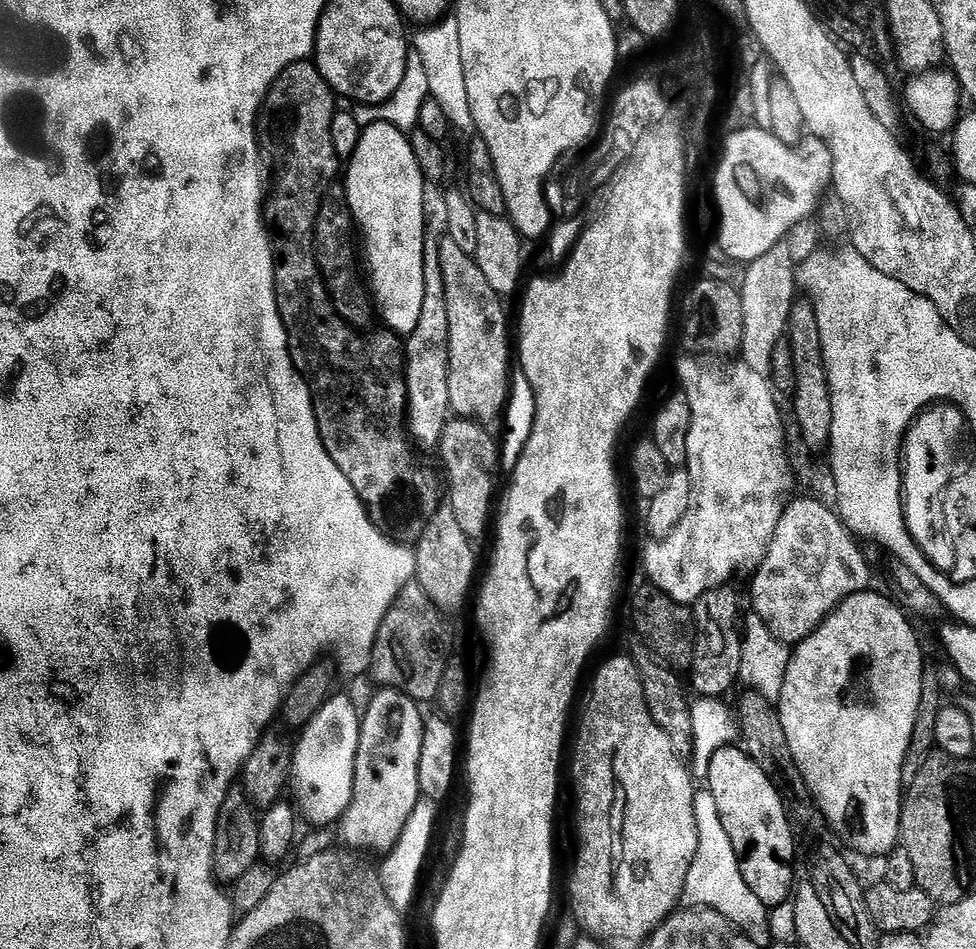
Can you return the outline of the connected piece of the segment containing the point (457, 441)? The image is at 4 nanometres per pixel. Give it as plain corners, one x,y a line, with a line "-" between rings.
463,418
449,419
444,427
444,433
438,445
440,460
448,471
446,476
446,496
452,499
451,519
462,526
462,534
466,534
469,540
479,541
479,536
489,535
488,519
493,519
492,495
496,492
496,480
492,477
492,471
500,460
500,452
496,449
496,440
488,433
487,427
481,426
474,420

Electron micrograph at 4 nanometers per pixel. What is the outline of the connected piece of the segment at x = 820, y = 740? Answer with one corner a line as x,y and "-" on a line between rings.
865,590
846,598
833,610
823,624
812,632
799,644
791,649
792,657
786,670
786,682
782,682
782,694
778,701
778,711
785,730
786,740
789,742
790,754
805,780
811,799
816,799
820,807
819,815
826,821
827,827
836,831
835,839
849,853
857,852
860,856
887,857
888,853
897,847
900,839
900,810
902,807
902,793
906,788
906,765
908,751
912,745
914,734
914,722
918,718
918,710
922,702
922,682
924,681
924,669
926,667
926,652
920,648
915,632
910,628
909,617
903,608
887,595
879,596
873,590

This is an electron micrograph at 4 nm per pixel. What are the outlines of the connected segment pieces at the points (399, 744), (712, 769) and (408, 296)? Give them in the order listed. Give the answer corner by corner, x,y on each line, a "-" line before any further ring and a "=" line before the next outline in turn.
386,688
377,693
369,702
368,709
362,712
360,741
354,766
354,794
350,798
350,806
338,821
340,836
345,844
343,847
356,854
392,852
398,838
402,838
402,830
406,830
406,822
410,822
410,814
414,814
416,804
422,798
418,782
418,758
422,758
425,717
420,716
421,705
404,690
=
734,747
720,748
710,758
706,788
714,794
714,802
718,802
718,814
722,814
722,826
726,826
726,834
730,834
730,846
734,846
746,886
750,886
764,904
786,903
794,891
792,859
796,856
796,840
784,809
785,797
743,747
=
378,122
363,129
360,141
351,159
347,161
348,192
346,199
348,209
352,212
355,227
364,235
362,252
368,255
366,276
370,281
370,295
374,301
375,311
384,319
383,327
395,332
401,338
407,338
418,326
418,318
422,315
422,302
426,295
426,281
422,271
424,257
424,187
426,181
418,166
418,158
414,158
411,139
403,131
386,122

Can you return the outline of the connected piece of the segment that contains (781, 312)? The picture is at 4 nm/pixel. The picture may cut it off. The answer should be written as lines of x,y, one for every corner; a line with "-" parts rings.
786,242
774,246
760,258
747,263
740,280
742,298
743,340
739,355
741,365
759,376
771,375
772,356
776,343
785,337
792,305
797,299
796,261

